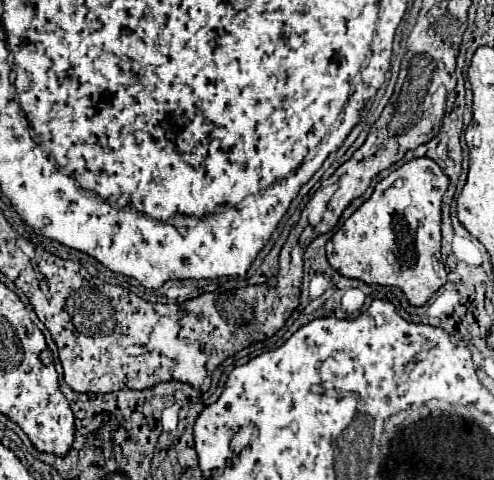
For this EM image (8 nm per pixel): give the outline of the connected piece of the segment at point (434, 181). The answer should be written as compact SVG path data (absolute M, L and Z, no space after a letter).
M414 158L388 174L374 188L374 194L344 222L342 236L334 234L326 244L328 264L346 278L356 278L368 286L396 286L412 306L422 306L446 284L446 270L440 260L440 204L448 188L448 176L430 158Z

